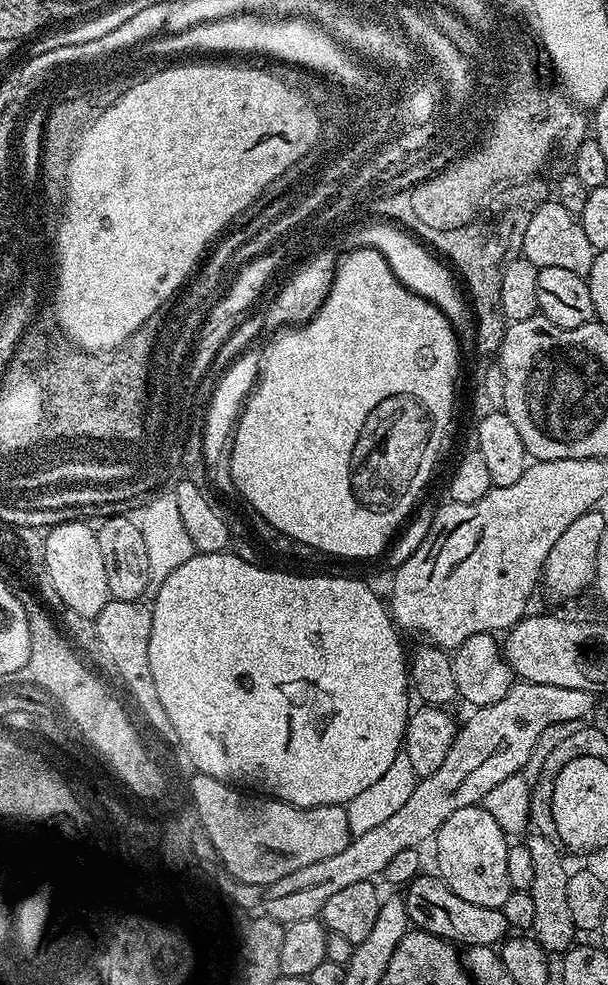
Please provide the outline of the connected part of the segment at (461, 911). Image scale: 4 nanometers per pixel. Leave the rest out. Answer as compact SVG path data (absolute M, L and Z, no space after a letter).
M431 875L417 876L411 884L407 885L405 892L408 893L402 900L409 921L419 931L429 932L457 946L496 946L509 935L510 929L503 910L466 902L466 898L458 898L458 894L454 894L439 875Z

